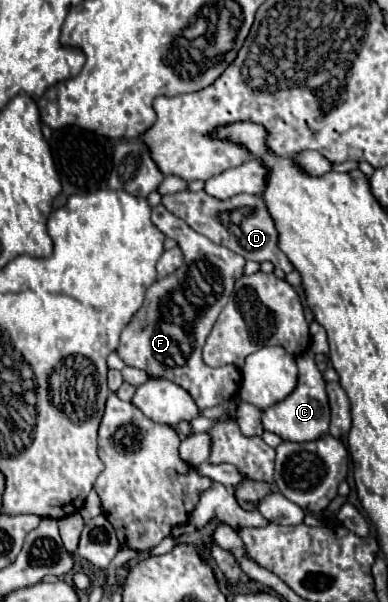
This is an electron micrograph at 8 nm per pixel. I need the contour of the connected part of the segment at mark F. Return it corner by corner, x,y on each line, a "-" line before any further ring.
161,203
153,207
151,219
159,231
171,239
177,239
185,261
175,273
155,281
147,289
141,309
121,331
121,345
117,347
117,355
125,365
145,371
151,379
169,379
181,385
193,397
199,409
229,401
239,391
239,369
235,365
211,369
203,363
201,349
221,309
227,305
235,281
243,277
245,259
239,253
217,245
205,235
193,231
185,221
175,217

